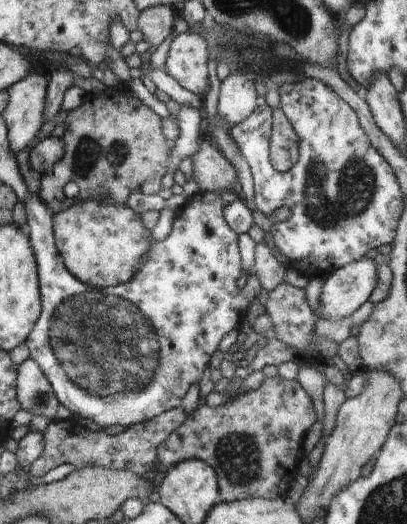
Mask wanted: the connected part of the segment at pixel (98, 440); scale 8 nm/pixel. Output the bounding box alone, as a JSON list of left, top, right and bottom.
[29,406,187,478]

